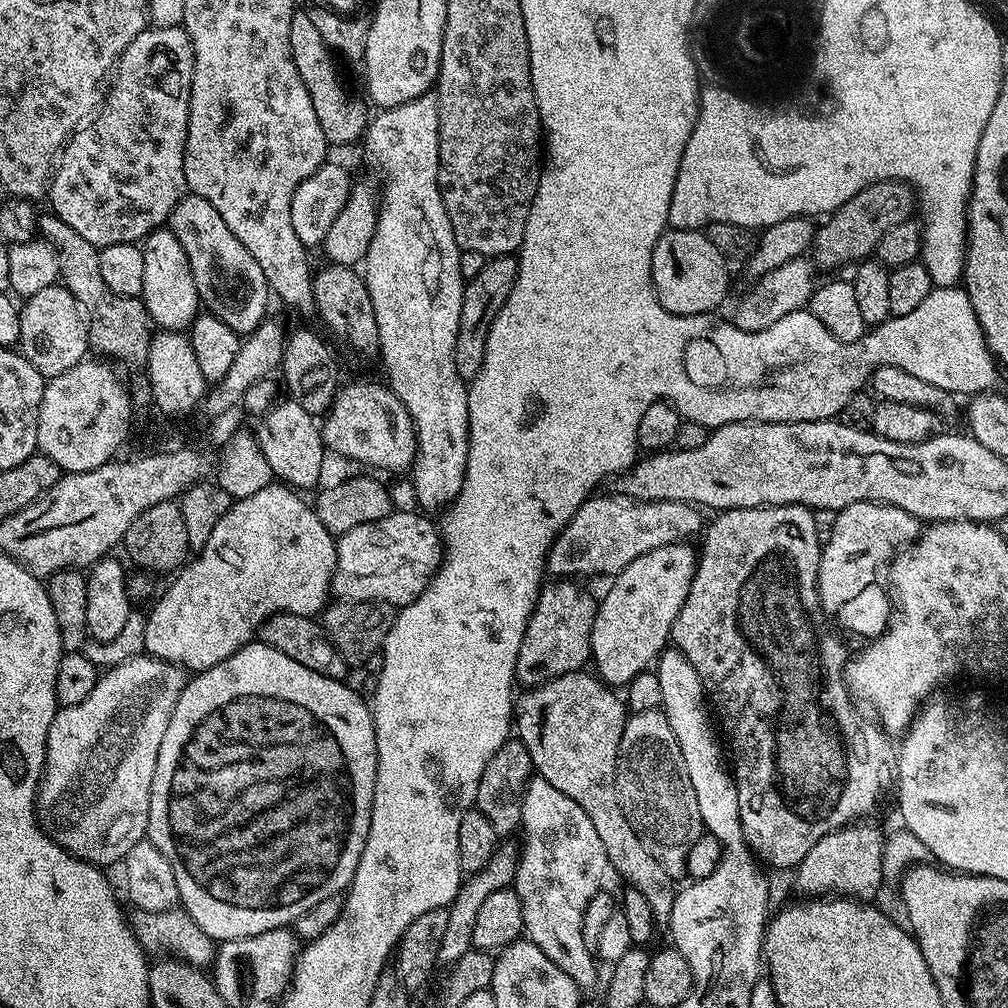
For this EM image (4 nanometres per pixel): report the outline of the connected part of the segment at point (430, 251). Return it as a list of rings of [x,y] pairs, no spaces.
[[[432,94],[415,96],[402,106],[385,108],[371,117],[363,144],[364,152],[377,172],[380,213],[370,250],[364,255],[362,275],[378,322],[378,360],[384,363],[387,387],[400,399],[402,406],[406,406],[416,427],[416,459],[410,469],[416,500],[421,509],[443,510],[452,503],[458,490],[462,490],[466,478],[468,384],[454,366],[454,346],[466,281],[459,269],[460,247],[454,242],[454,230],[438,186],[439,117],[436,97]]]

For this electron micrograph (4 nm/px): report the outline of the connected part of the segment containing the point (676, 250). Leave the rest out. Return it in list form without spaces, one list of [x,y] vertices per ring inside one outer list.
[[[669,227],[658,238],[652,259],[652,281],[658,302],[670,310],[670,314],[693,316],[712,314],[728,296],[729,261],[714,247],[714,242],[695,227]]]

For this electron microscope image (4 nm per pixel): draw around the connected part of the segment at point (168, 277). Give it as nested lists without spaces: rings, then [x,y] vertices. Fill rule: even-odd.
[[[161,226],[144,237],[142,247],[146,262],[142,277],[142,299],[148,317],[152,319],[153,325],[164,330],[187,329],[196,319],[202,305],[186,250],[182,250],[182,242],[178,242],[171,228]]]

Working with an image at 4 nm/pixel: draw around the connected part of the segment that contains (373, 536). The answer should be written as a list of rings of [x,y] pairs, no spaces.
[[[393,510],[386,518],[354,526],[336,541],[332,592],[342,600],[381,600],[393,606],[414,602],[440,569],[444,545],[439,527],[419,511]]]

